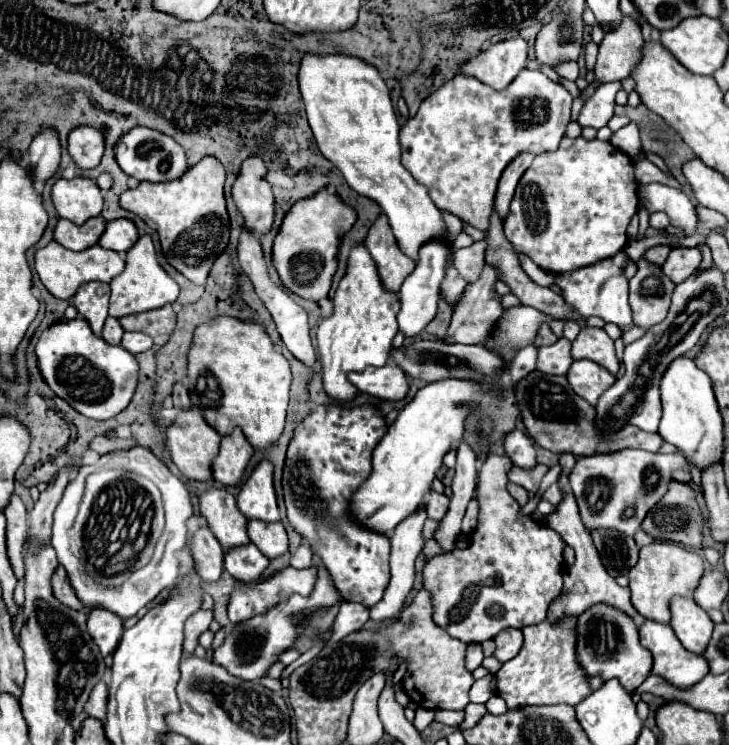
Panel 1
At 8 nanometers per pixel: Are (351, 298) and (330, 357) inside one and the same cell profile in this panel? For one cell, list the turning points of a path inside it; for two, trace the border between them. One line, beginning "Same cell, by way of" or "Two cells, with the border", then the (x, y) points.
Same cell, by way of (324, 336), (328, 356)

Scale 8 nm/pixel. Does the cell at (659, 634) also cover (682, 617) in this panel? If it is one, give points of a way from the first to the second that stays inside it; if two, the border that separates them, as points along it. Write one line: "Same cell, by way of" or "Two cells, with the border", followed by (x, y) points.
Two cells, with the border (670, 624), (675, 635), (677, 635), (677, 639), (681, 642), (682, 648), (697, 655), (703, 655)

